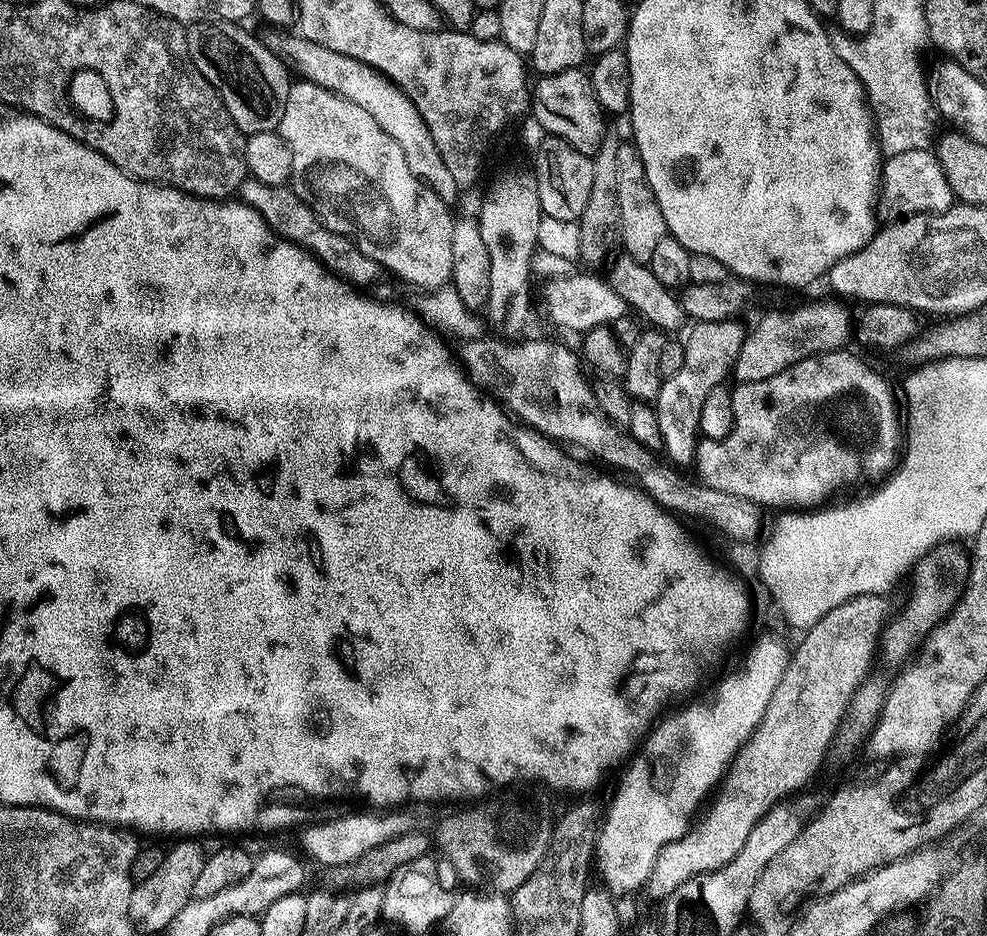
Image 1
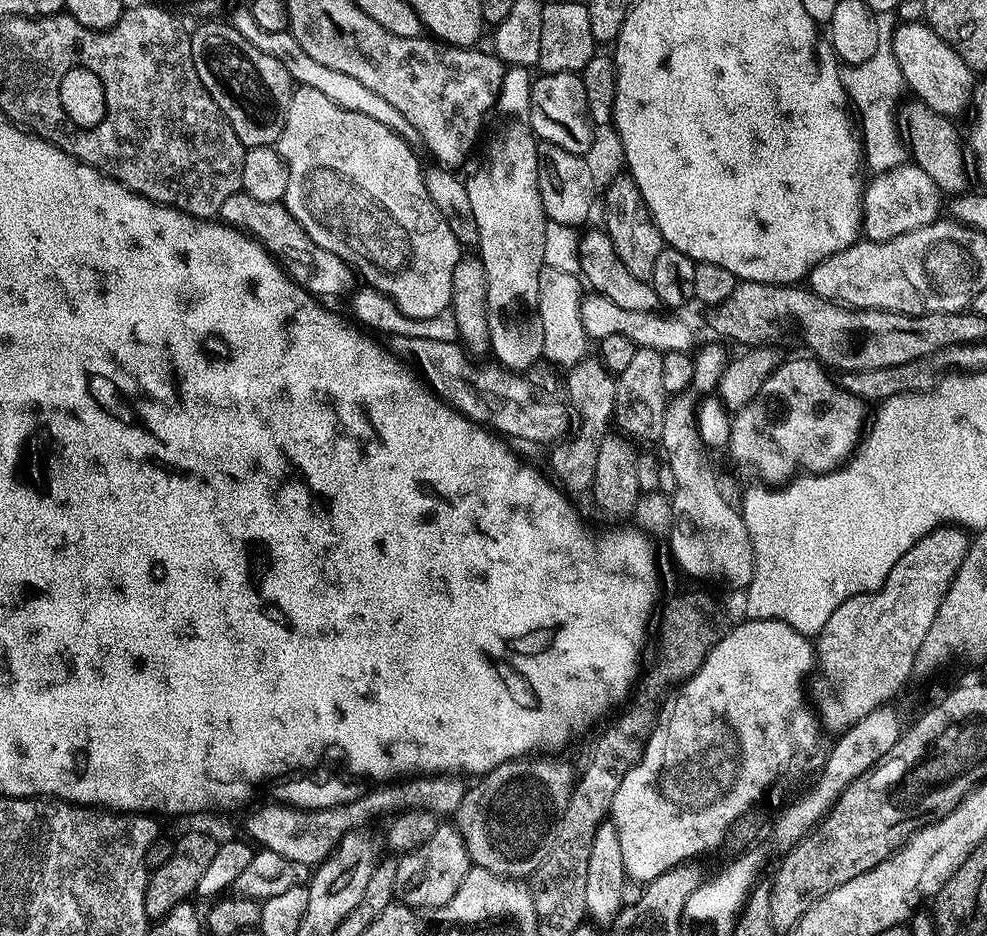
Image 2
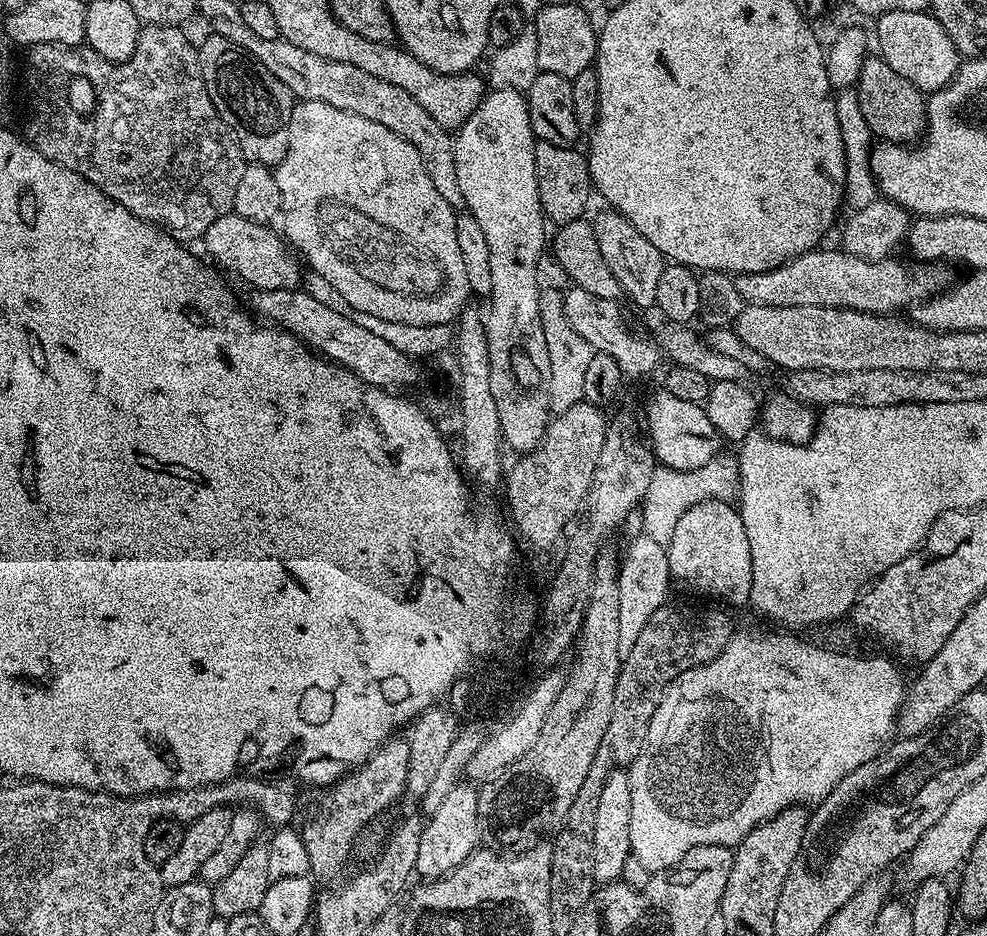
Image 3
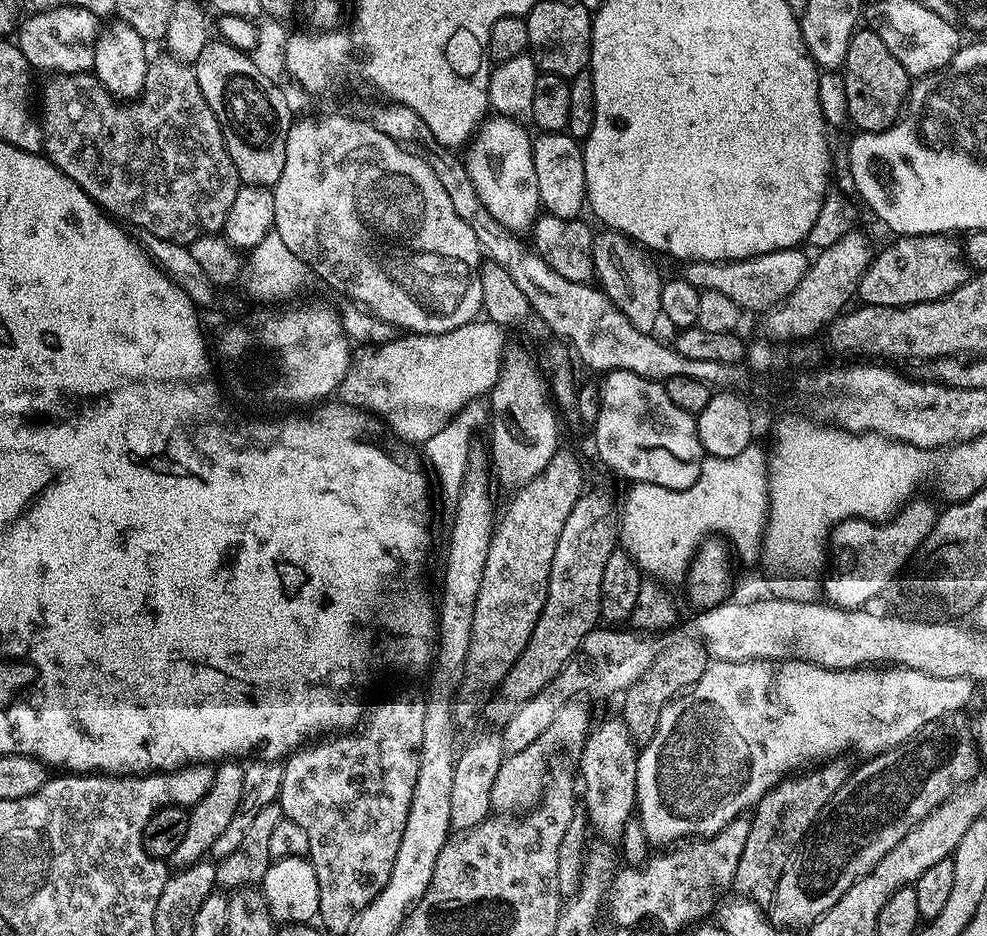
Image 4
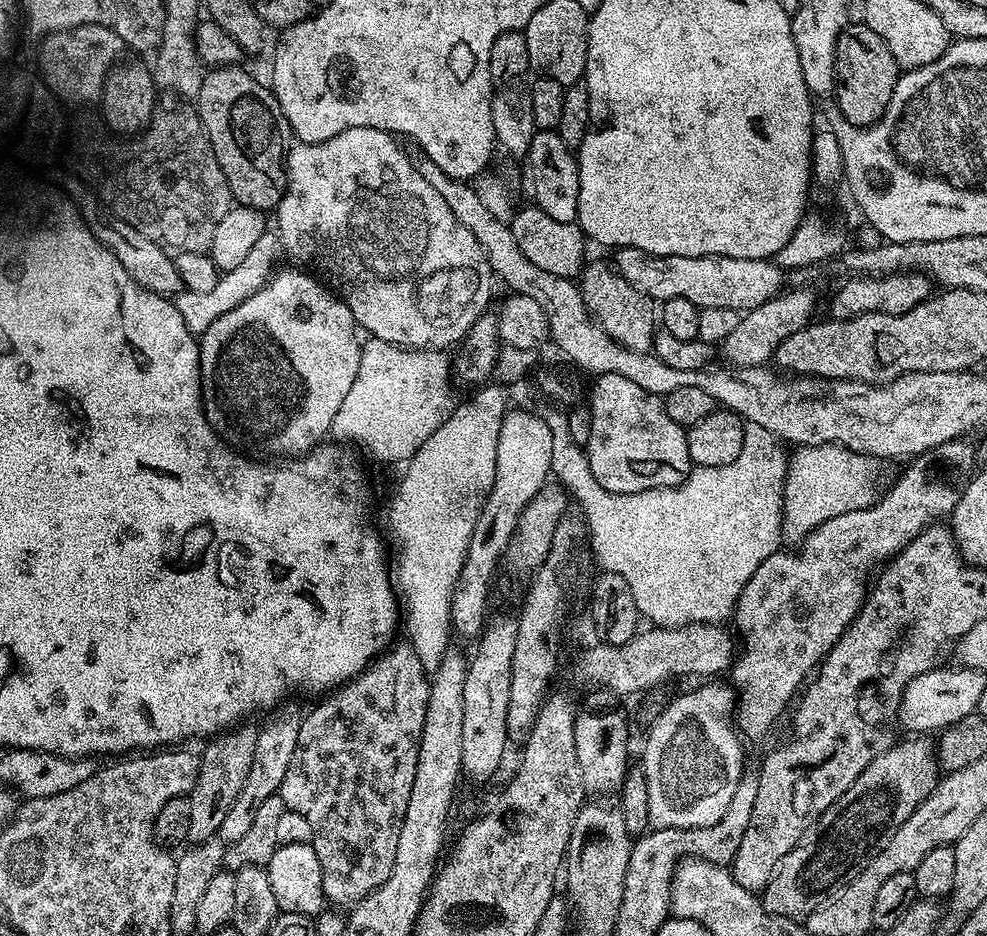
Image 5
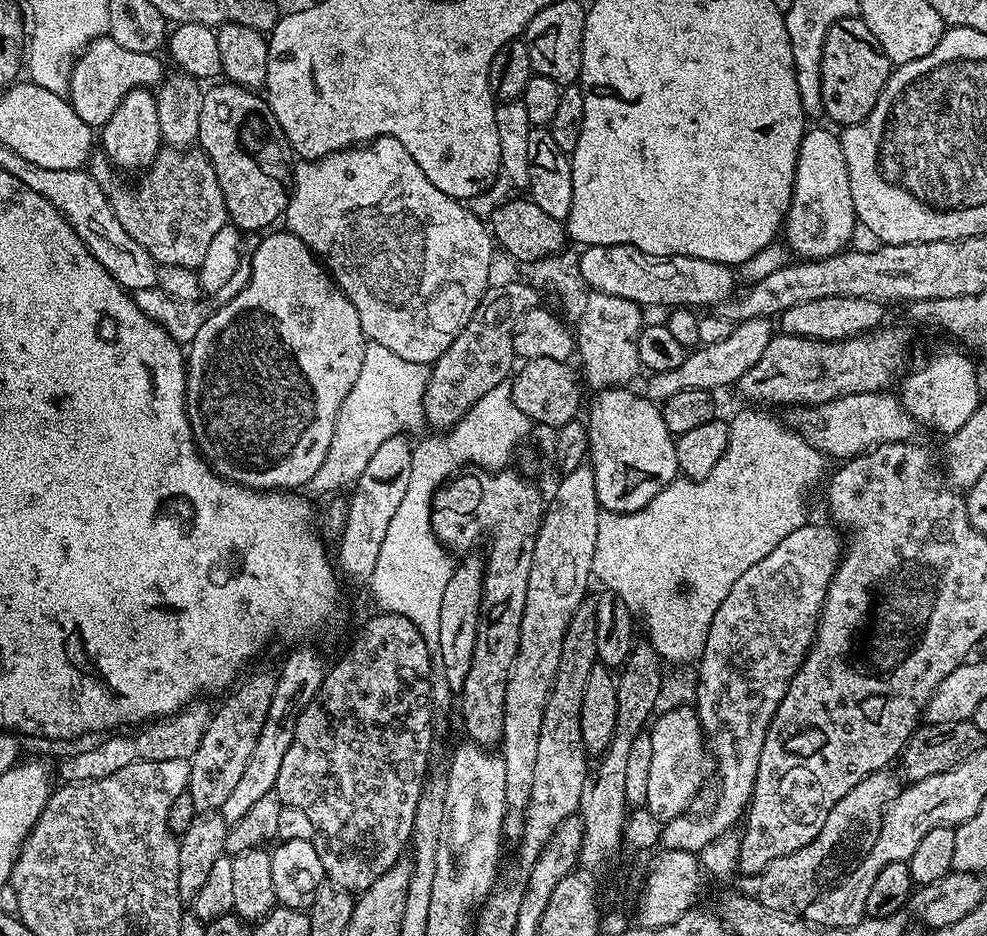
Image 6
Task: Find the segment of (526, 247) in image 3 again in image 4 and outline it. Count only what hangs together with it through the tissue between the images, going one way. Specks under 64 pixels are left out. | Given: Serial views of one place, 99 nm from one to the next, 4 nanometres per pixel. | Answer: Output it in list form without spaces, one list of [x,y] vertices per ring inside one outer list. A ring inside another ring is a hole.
[[[491,115],[482,121],[465,149],[467,176],[486,210],[513,234],[526,233],[541,215],[538,178],[535,177],[532,136],[513,117]],[[505,347],[504,360],[498,382],[492,387],[490,401],[490,460],[496,467],[495,474],[503,476],[515,486],[534,479],[554,458],[558,450],[556,439],[560,432],[556,429],[558,412],[550,403],[550,384],[536,369],[536,360],[524,348]]]

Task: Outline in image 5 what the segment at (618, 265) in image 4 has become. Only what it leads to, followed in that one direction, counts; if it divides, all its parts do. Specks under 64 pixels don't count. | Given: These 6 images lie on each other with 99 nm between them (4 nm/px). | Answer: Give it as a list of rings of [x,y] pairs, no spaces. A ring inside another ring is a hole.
[[[600,260],[593,264],[585,263],[578,287],[592,319],[610,339],[635,352],[648,352],[653,347],[653,335],[658,328],[658,316],[654,311],[653,301],[634,286],[630,286],[630,282],[626,282],[626,278],[622,278],[615,267],[608,265],[607,268]]]

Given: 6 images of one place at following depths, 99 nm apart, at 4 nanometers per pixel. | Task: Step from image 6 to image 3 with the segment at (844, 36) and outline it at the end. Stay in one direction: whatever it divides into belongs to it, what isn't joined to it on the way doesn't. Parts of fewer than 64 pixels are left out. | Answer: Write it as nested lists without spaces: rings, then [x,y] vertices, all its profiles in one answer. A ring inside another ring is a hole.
[[[872,54],[865,59],[854,91],[858,106],[862,106],[862,118],[866,118],[866,126],[870,126],[873,137],[889,144],[908,146],[925,135],[928,127],[925,93],[915,88],[906,78],[902,78],[898,70],[890,70],[888,63],[881,60],[879,55]]]

